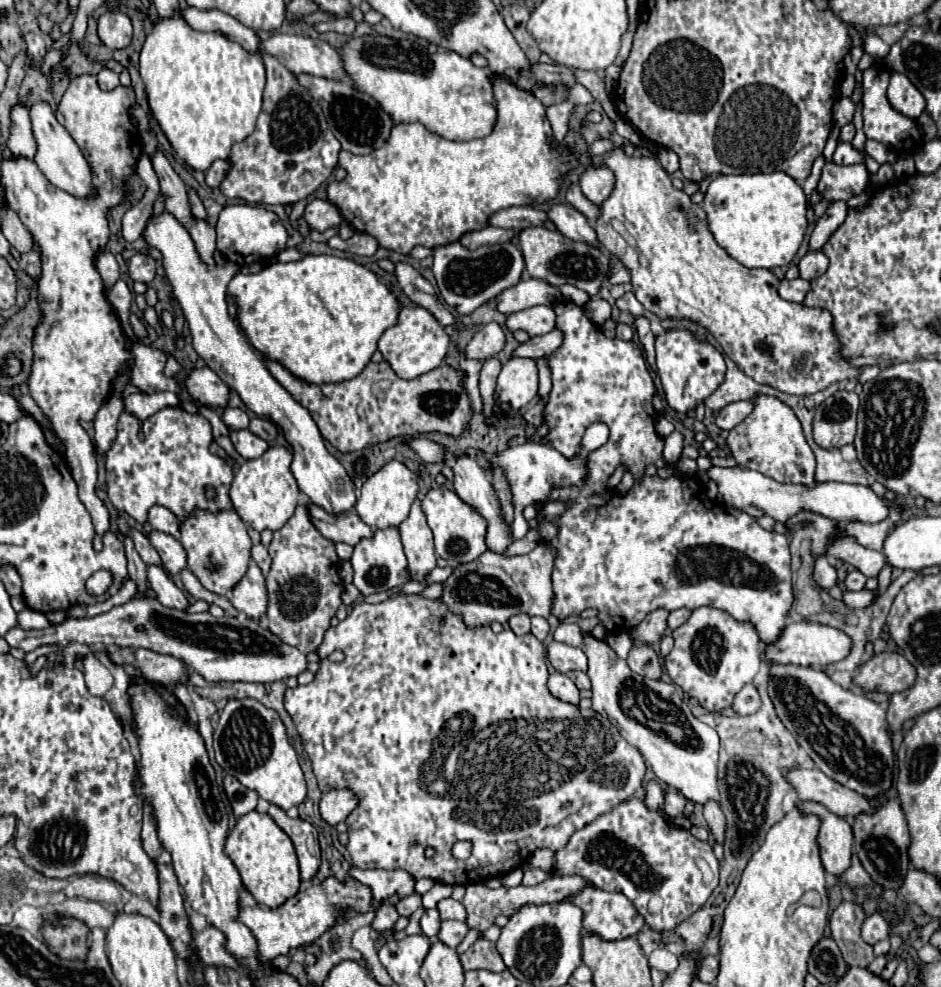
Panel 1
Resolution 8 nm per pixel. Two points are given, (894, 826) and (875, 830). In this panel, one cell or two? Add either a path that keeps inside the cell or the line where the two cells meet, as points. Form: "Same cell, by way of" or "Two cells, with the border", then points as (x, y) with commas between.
Same cell, by way of (885, 826)

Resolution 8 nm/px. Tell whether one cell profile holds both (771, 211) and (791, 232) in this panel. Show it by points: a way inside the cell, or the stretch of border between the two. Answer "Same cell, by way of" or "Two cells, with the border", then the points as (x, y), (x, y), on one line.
Same cell, by way of (781, 221)

